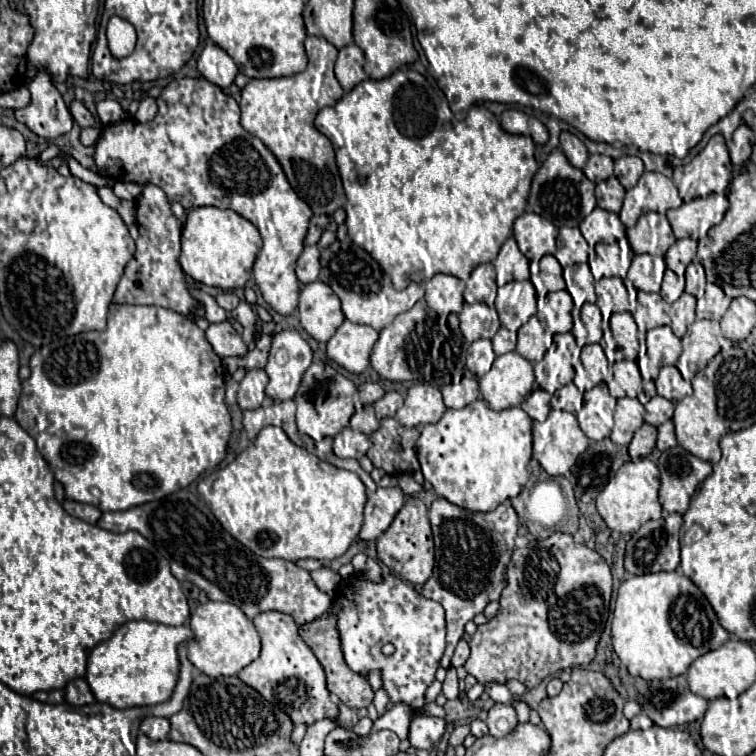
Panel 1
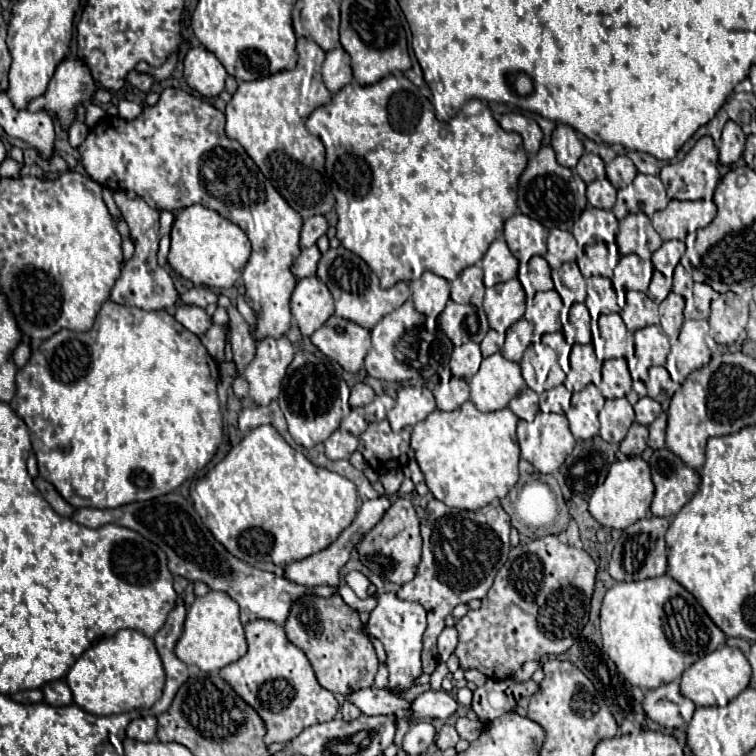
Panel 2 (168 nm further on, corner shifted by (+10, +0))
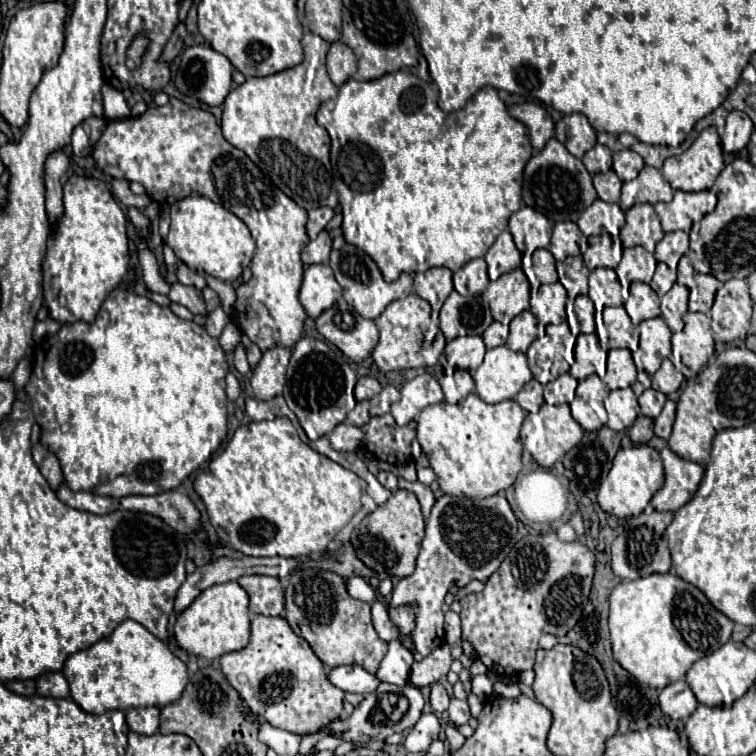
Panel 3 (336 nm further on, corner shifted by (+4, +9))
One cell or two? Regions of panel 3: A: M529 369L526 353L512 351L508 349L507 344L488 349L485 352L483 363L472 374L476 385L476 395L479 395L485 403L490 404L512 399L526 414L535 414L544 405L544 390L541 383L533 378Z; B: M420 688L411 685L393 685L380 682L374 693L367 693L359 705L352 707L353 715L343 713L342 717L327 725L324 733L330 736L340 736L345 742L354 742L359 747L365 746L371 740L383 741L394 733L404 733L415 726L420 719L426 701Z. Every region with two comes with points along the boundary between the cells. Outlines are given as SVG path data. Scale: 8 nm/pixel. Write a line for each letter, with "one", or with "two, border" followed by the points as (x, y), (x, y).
A: two, border (533, 379), (531, 378), (515, 394), (514, 399)
B: one

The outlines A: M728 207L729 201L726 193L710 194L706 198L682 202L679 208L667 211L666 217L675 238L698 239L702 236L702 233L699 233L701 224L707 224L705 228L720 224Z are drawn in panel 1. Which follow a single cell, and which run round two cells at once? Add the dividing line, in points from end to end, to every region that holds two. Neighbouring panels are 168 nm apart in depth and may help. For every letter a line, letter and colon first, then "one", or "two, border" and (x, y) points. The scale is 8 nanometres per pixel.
A: one

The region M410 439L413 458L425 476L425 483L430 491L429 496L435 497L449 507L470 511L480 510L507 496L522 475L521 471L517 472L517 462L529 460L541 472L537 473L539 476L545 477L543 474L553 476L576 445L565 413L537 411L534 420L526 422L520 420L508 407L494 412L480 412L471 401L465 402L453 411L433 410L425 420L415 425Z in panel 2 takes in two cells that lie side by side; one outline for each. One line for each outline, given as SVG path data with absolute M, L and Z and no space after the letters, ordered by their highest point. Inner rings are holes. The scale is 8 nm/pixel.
M467 401L453 411L433 410L425 420L415 425L411 432L411 445L414 459L425 476L429 496L443 504L461 510L480 510L507 496L517 484L522 472L517 472L517 462L522 462L516 429L520 418L510 408L494 412L480 412L473 402Z
M537 411L532 422L520 420L516 429L516 436L520 447L520 457L523 462L529 460L540 473L539 476L545 477L543 474L555 475L559 471L559 467L565 463L567 456L573 452L576 445L576 439L569 429L569 421L566 414L545 413Z

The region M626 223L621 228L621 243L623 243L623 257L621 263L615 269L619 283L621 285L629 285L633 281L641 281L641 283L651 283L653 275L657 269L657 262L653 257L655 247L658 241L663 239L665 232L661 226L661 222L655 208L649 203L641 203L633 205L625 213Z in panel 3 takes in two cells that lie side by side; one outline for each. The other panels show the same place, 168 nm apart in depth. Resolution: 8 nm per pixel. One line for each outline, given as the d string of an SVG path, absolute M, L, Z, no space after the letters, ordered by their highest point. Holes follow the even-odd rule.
M649 203L633 205L625 215L626 223L620 231L623 247L641 246L654 252L657 242L665 235L654 206Z
M641 246L624 248L621 263L615 269L619 283L621 285L629 285L633 281L651 283L658 262L653 254L654 252L646 251Z

